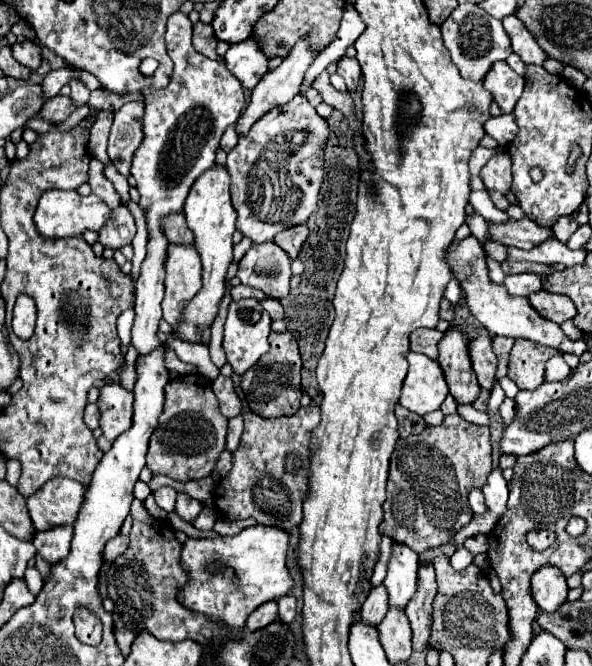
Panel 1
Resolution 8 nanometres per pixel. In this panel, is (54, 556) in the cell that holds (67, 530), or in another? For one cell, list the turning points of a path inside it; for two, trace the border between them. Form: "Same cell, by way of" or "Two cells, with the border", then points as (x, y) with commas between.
Same cell, by way of (58, 553)

